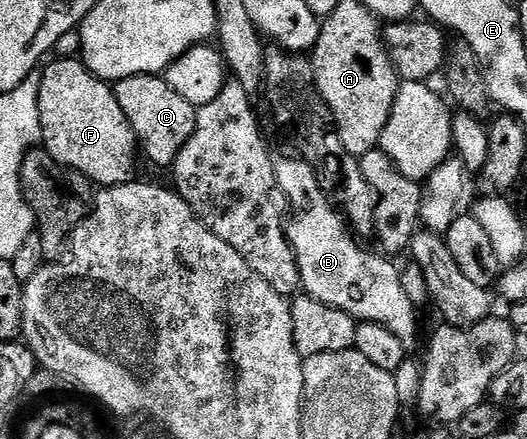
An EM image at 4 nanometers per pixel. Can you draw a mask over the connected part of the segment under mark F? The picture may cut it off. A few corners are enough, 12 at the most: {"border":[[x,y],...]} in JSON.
{"border":[[84,60],[40,70],[51,159],[94,186],[134,180],[137,136]]}

